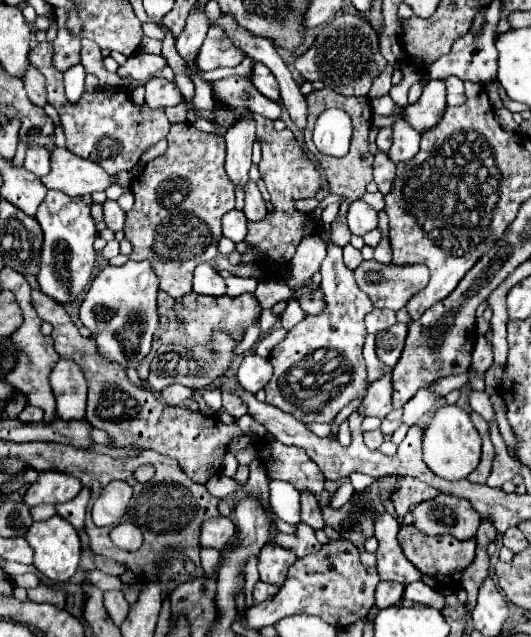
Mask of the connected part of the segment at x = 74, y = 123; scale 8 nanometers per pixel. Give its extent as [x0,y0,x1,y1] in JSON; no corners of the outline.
[29,41,171,173]

